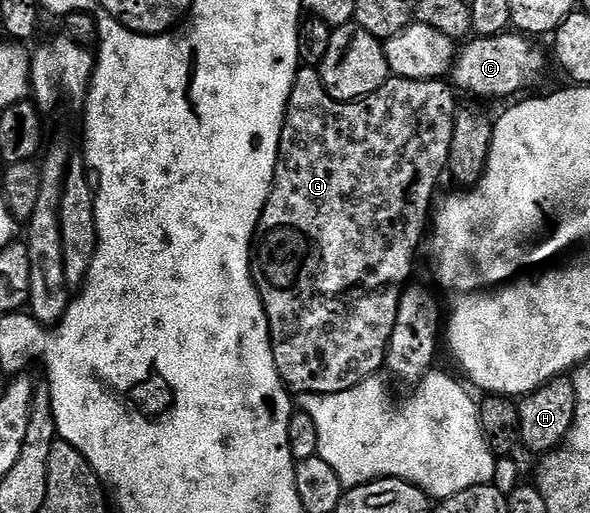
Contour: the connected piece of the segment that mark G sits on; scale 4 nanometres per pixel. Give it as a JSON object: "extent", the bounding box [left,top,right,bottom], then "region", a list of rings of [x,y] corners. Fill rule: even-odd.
{"extent":[250,67,456,396],"region":[[[299,67],[296,78],[292,82],[292,94],[288,98],[286,117],[282,123],[274,185],[262,211],[258,229],[254,231],[250,266],[250,274],[254,277],[254,284],[258,287],[270,323],[270,345],[274,351],[276,370],[282,375],[282,381],[286,383],[287,389],[298,394],[315,392],[327,396],[352,390],[352,386],[383,371],[388,342],[396,326],[400,298],[413,277],[410,275],[414,272],[414,255],[418,252],[418,243],[421,242],[422,235],[424,240],[428,232],[428,221],[431,219],[432,205],[435,203],[434,191],[438,188],[438,179],[441,178],[442,172],[444,176],[449,165],[456,111],[454,95],[456,95],[455,89],[442,78],[409,80],[395,76],[380,90],[376,90],[371,96],[366,96],[362,100],[333,100],[326,93],[326,87],[322,84],[322,73],[317,67]]]}

